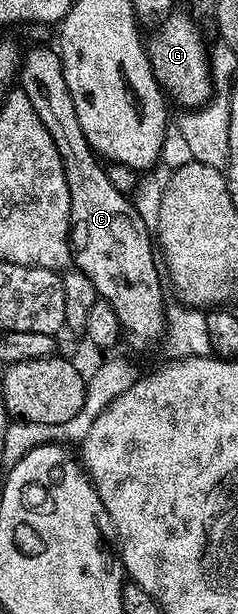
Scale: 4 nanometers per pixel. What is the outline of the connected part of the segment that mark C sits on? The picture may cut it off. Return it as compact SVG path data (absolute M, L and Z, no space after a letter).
M42 46L32 49L29 53L27 51L18 78L20 88L33 105L38 118L42 120L43 127L50 133L50 138L54 140L54 148L57 149L59 159L62 160L66 188L70 192L68 237L72 243L72 262L75 269L90 276L90 284L94 284L97 295L105 298L110 308L114 308L114 313L120 321L121 331L126 335L126 342L136 350L148 350L155 342L157 345L166 332L166 301L164 302L164 290L160 287L162 270L158 265L158 254L154 249L154 238L150 233L149 223L147 226L143 216L132 207L133 199L127 194L118 192L118 188L110 184L107 169L103 165L99 166L101 165L99 157L86 140L82 126L78 122L59 53L55 49L50 50Z

